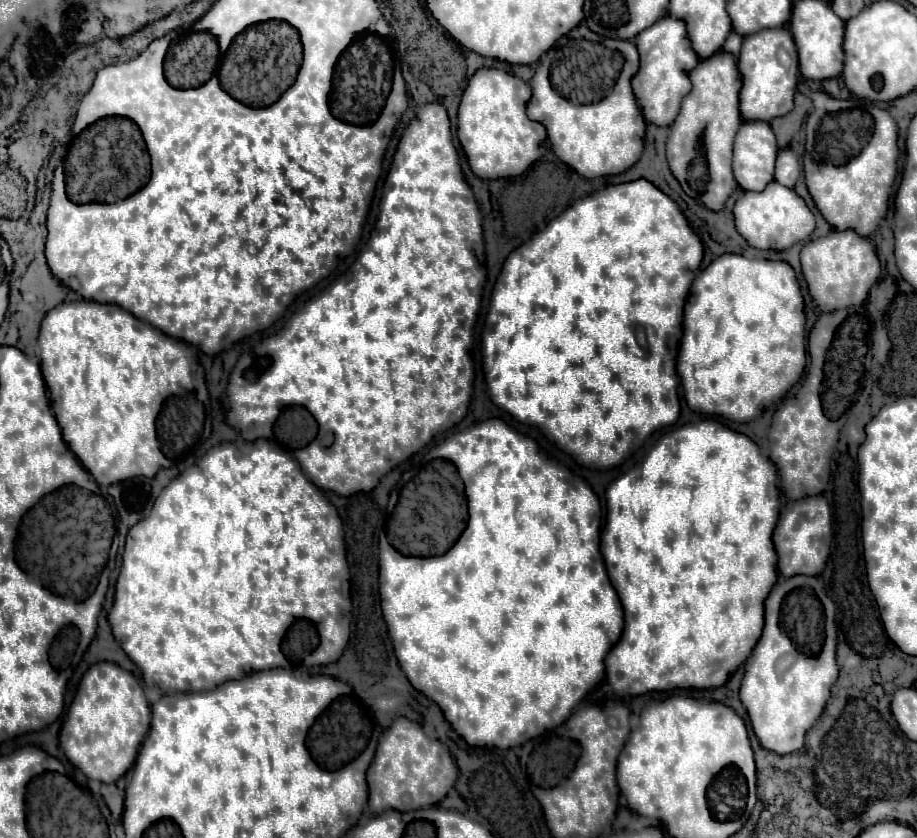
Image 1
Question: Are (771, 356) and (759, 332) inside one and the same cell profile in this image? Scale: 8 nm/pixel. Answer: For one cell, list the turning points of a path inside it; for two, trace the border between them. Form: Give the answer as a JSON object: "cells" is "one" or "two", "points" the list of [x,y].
{"cells":"one","points":[[766,356]]}

